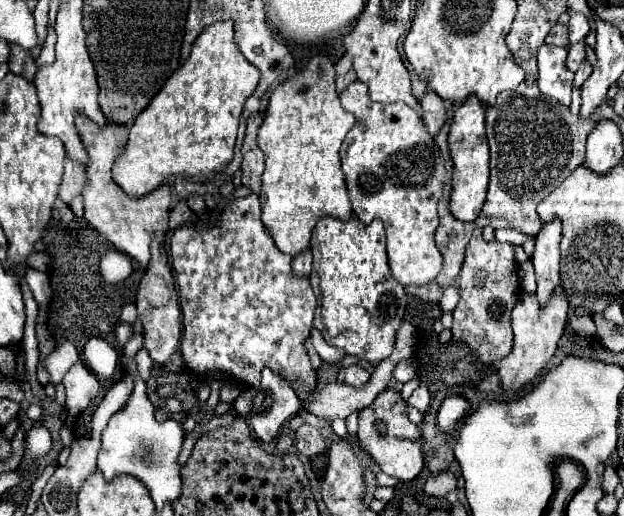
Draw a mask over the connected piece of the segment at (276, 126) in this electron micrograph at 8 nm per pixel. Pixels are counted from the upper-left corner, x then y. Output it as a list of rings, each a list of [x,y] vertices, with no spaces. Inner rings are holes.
[[[316,54],[304,70],[274,88],[264,122],[258,130],[258,146],[266,154],[266,170],[262,176],[262,222],[272,232],[276,246],[290,256],[296,256],[298,252],[308,248],[312,228],[316,226],[320,216],[334,216],[338,220],[348,220],[352,216],[338,150],[356,118],[350,112],[342,110],[334,78],[336,74],[330,58],[326,54]]]

